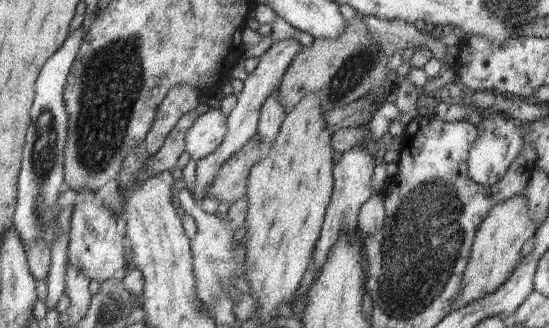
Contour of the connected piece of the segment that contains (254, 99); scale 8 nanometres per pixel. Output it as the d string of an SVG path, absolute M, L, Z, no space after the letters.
M284 39L272 43L259 57L258 64L253 72L244 81L244 87L237 96L237 104L228 116L229 131L227 138L210 156L197 161L196 182L190 192L196 202L201 205L201 200L209 196L209 190L213 182L218 178L220 169L234 156L257 132L257 120L259 119L259 108L264 104L269 94L276 91L280 84L282 75L290 64L291 58L300 51L300 44L294 39Z

